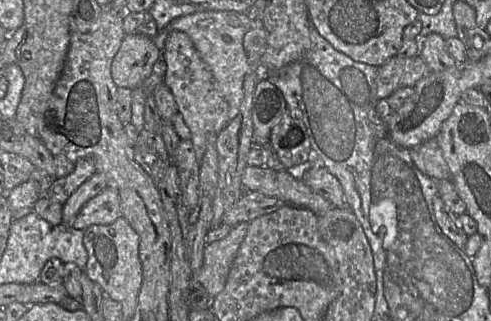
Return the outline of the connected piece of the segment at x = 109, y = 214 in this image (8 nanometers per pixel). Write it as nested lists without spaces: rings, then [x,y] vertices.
[[[106,187],[81,208],[72,227],[83,231],[92,225],[109,225],[120,216],[118,191],[115,188]]]

